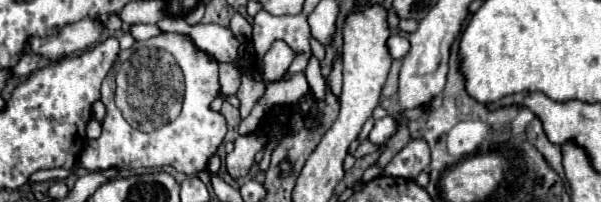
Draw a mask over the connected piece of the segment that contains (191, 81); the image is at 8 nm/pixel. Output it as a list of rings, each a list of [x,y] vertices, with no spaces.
[[[161,34],[157,38],[151,38],[147,42],[141,42],[141,46],[155,46],[169,50],[177,64],[183,70],[185,76],[185,98],[181,114],[173,122],[165,122],[161,130],[151,130],[149,134],[131,128],[121,112],[117,110],[113,102],[113,76],[107,76],[101,86],[101,102],[107,108],[107,116],[103,118],[101,126],[103,132],[97,140],[89,140],[81,152],[81,166],[89,172],[93,170],[107,170],[107,168],[161,168],[161,166],[173,166],[177,172],[183,174],[197,174],[207,168],[207,160],[217,152],[219,144],[225,138],[227,124],[225,118],[219,112],[213,112],[209,108],[211,100],[219,96],[219,70],[217,64],[211,60],[211,56],[199,52],[189,36],[183,34]]]

